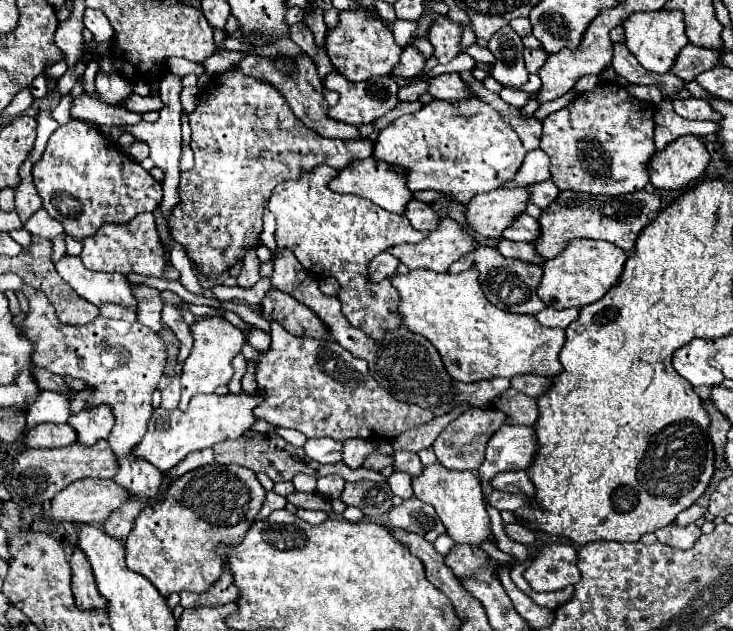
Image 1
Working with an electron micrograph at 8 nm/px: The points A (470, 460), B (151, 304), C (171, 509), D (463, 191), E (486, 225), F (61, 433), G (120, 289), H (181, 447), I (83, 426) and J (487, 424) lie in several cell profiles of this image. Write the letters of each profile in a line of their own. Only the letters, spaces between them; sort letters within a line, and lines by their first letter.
A J
B
C
D
E
F
G
H
I

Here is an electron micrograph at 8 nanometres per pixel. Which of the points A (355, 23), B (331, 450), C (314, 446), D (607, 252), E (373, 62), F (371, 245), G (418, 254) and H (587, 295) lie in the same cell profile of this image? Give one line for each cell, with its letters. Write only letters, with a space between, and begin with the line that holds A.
A E
B C
D H
F
G

